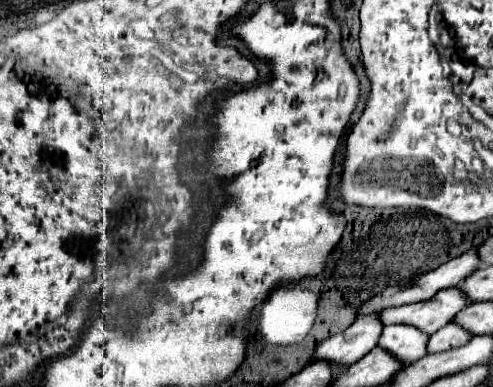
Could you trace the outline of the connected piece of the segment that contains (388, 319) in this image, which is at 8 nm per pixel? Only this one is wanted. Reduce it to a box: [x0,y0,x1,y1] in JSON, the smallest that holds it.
[381,287,471,335]

